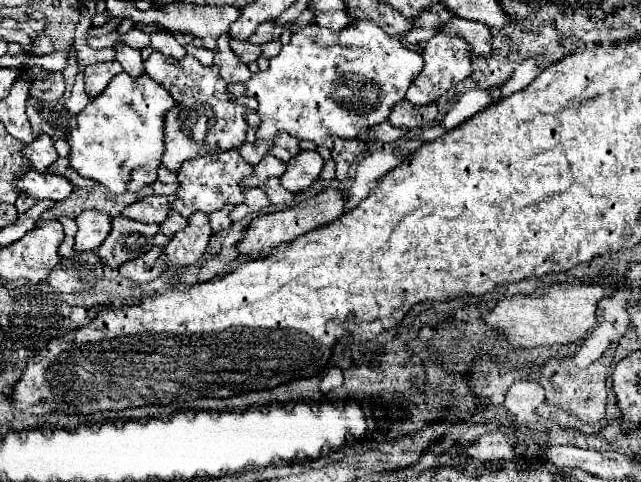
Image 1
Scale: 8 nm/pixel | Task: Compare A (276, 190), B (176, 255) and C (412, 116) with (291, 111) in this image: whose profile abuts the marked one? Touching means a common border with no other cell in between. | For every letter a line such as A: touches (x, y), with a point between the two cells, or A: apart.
A: apart
B: apart
C: touches (392, 108)

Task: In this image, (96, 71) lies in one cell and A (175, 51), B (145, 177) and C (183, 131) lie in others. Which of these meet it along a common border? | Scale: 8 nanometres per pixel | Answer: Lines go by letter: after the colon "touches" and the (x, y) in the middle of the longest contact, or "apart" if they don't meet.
A: apart
B: touches (107, 84)
C: apart

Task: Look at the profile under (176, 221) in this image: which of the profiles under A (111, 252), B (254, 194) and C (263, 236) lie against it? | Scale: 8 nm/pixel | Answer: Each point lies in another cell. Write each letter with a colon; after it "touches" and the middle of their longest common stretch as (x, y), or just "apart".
A: touches (155, 234)
B: apart
C: apart

